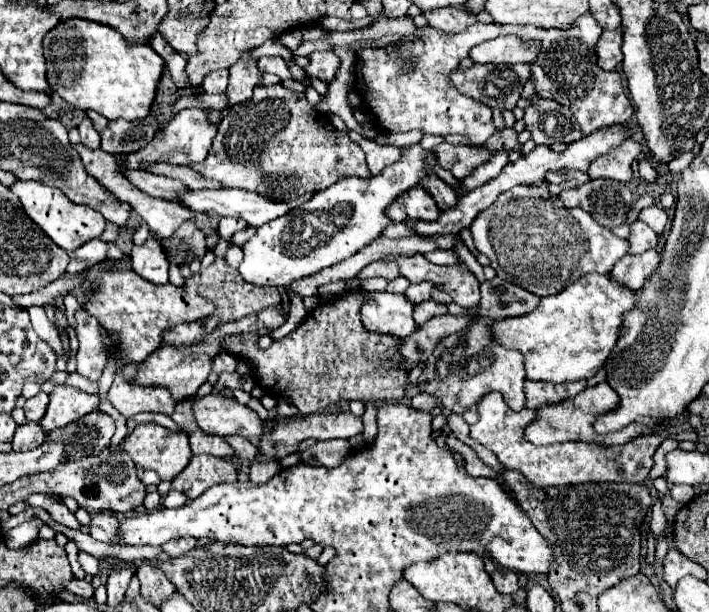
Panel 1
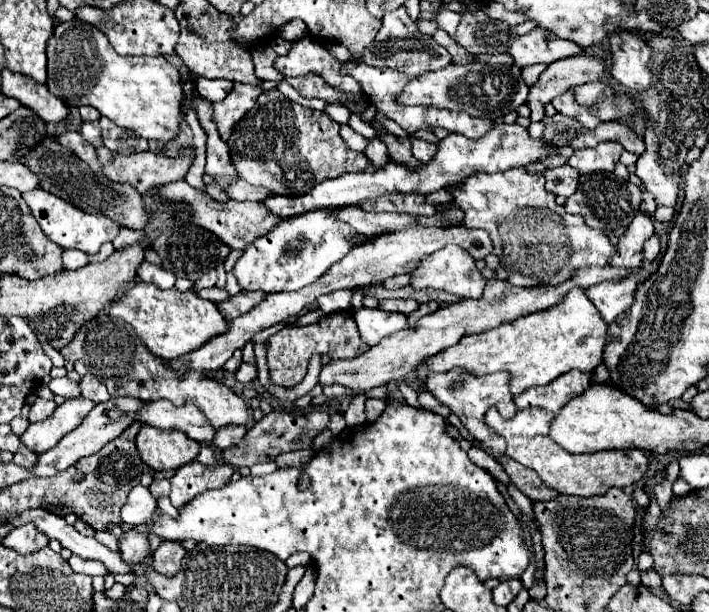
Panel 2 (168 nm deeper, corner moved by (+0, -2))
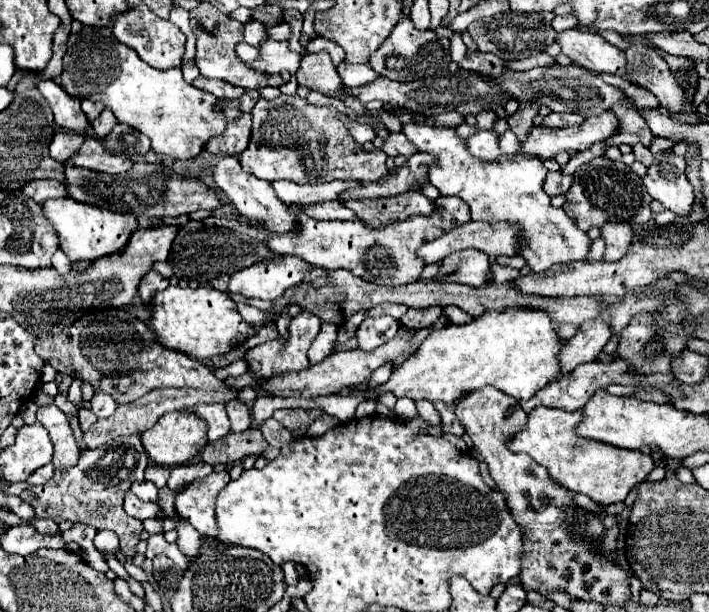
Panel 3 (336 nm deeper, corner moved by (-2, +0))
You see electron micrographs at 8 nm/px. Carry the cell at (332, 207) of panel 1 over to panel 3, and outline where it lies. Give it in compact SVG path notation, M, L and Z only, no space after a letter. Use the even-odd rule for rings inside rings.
M275 255L273 259L255 263L231 275L229 291L243 297L277 299L289 287L305 281L311 273L311 265L297 255Z

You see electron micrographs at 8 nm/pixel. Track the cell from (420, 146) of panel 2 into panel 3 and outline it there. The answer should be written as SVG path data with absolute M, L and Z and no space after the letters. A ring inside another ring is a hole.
M391 133L389 139L383 143L383 151L389 157L397 157L397 155L411 157L411 155L417 153L417 147L403 133Z

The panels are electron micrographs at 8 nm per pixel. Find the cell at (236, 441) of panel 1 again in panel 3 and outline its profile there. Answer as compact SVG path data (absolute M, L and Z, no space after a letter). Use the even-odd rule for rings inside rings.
M233 399L233 401L225 403L225 409L227 409L227 417L231 421L229 433L237 433L237 431L243 431L243 429L251 427L251 415L249 415L249 409L243 401Z

